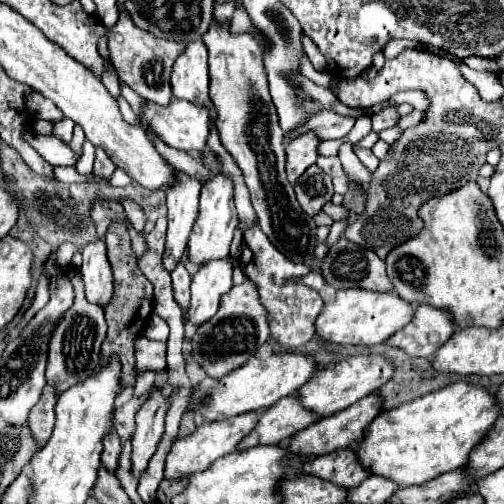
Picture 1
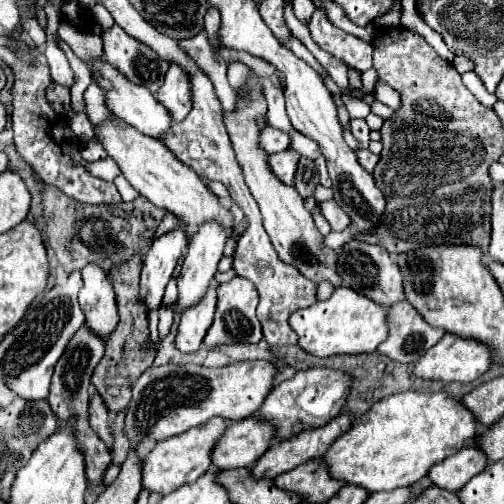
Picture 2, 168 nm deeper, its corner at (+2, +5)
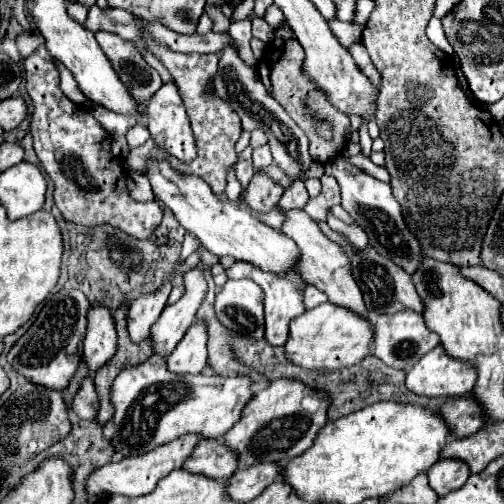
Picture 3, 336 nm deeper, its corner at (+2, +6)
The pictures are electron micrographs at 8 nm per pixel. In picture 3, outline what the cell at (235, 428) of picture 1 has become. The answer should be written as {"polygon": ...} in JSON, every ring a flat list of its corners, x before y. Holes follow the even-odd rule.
{"polygon":[[180,436,180,440,174,440,170,444,164,444,160,448,154,448,152,452,146,452,144,456,130,456,120,462,110,462,104,468,98,468,88,476,86,490,88,496,110,496,110,494,124,494,124,496,144,496,152,492,164,476,168,476,174,468,182,468,184,460,192,456,192,448,198,444,200,436]]}

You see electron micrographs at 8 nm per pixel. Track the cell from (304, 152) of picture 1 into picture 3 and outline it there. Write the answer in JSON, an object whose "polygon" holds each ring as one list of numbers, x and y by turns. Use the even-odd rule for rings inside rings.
{"polygon":[[254,172,250,186,244,194,244,200,256,212,270,212,278,204,282,194,284,188,276,180,272,180,266,172]]}

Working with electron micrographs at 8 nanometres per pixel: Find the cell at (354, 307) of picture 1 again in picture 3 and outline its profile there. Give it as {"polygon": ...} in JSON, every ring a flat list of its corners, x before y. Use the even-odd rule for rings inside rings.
{"polygon":[[324,302,312,310,306,310,300,318,292,320,290,324,290,336,284,344,288,360,292,360,298,366,304,368,346,368,352,364,358,364,362,358,370,354,370,342,374,338,374,326,358,316,356,312]]}

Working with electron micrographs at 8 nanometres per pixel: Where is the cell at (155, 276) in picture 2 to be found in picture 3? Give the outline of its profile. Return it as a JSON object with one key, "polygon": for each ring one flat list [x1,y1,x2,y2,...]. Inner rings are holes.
{"polygon":[[164,278,156,292,148,292,148,294,140,296,136,302,130,302,128,332,130,332,132,342,142,342,150,336,150,328,158,320,160,312,164,310,170,290,172,290,172,286,170,286,168,278]]}

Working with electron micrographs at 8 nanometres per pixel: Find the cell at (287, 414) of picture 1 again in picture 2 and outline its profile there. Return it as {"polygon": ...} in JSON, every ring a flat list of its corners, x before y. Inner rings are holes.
{"polygon":[[248,417,248,421,234,421,224,429,210,459,216,469,250,467,268,447,268,429]]}

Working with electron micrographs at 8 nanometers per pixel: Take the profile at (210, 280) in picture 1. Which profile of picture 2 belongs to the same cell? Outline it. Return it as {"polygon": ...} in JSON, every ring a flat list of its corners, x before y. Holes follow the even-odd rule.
{"polygon":[[216,285,208,289,204,301,200,301,196,309,188,309,188,313,184,313,184,317,180,319,176,335,178,351,194,353,202,347,202,339,214,319,214,309,216,309]]}

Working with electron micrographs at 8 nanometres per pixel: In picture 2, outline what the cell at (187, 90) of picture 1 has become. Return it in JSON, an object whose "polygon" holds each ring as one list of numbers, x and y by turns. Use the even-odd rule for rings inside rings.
{"polygon":[[170,67,164,77,164,85,158,89,156,99,168,109,174,121,184,121,192,109,192,97,188,93,188,77,180,69]]}

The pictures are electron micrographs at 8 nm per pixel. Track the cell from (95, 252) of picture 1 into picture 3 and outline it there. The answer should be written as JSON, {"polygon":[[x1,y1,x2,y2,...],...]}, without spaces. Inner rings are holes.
{"polygon":[[90,302,88,328,82,348,90,372,96,372,100,366,104,366,114,356,114,352,116,352,114,318,108,312,108,308,104,308,104,304,96,306,96,302]]}

